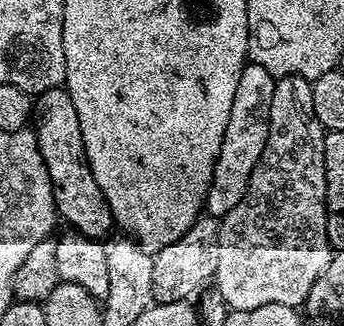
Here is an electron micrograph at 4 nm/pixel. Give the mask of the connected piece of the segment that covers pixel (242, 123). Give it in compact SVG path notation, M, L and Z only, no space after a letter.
M248 63L241 71L237 92L233 94L233 111L229 111L229 127L225 127L221 151L213 167L211 185L207 188L205 209L216 219L222 219L226 213L233 211L233 207L237 207L237 203L241 203L249 187L249 179L265 151L265 143L269 139L269 107L273 107L276 80L265 67L257 64Z

